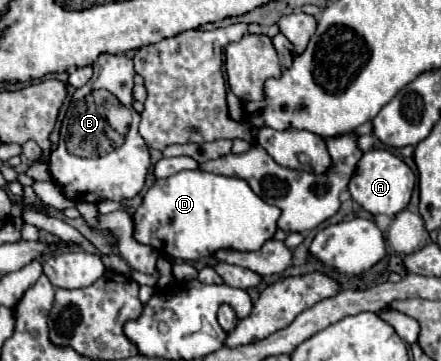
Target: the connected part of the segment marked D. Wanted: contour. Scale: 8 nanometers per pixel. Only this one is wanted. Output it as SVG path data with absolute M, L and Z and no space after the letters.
M197 169L197 171L181 171L175 177L155 181L155 185L145 193L143 203L137 207L133 219L135 219L135 239L139 243L151 245L159 253L165 253L173 259L195 261L199 257L211 255L221 247L223 249L231 247L239 251L259 249L277 231L279 209L267 205L261 197L257 197L243 179L223 177Z

